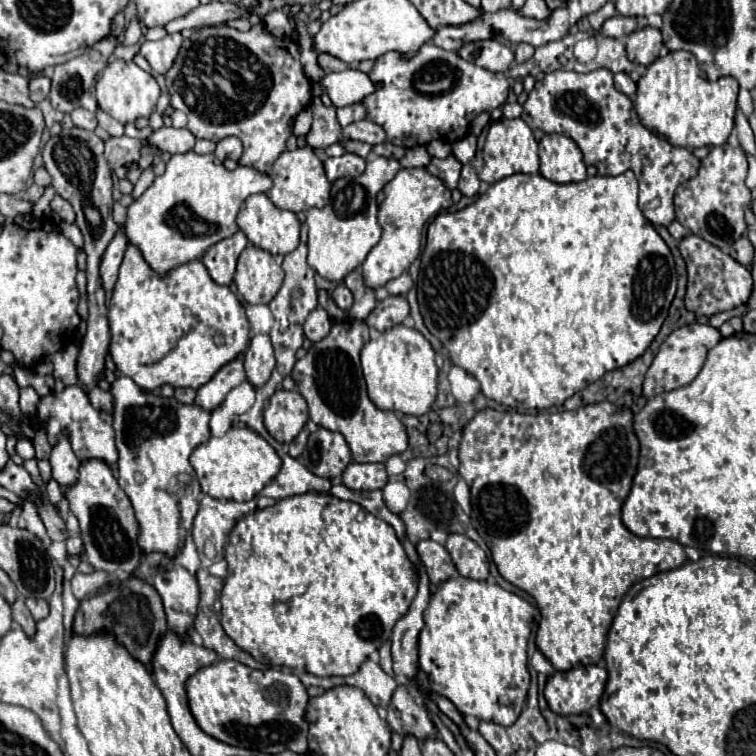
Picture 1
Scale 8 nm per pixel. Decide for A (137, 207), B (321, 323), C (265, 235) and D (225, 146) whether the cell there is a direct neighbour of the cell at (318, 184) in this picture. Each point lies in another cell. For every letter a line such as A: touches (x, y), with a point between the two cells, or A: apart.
A: touches (272, 183)
B: apart
C: touches (277, 206)
D: apart

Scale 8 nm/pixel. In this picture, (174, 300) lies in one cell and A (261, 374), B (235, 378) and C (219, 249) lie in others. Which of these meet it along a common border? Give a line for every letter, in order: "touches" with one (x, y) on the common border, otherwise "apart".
A: touches (247, 346)
B: touches (218, 370)
C: touches (210, 275)

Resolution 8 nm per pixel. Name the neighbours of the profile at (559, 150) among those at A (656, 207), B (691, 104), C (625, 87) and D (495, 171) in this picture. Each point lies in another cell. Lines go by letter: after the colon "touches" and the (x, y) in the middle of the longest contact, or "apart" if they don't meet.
A: touches (574, 142)
B: apart
C: apart
D: touches (538, 157)

